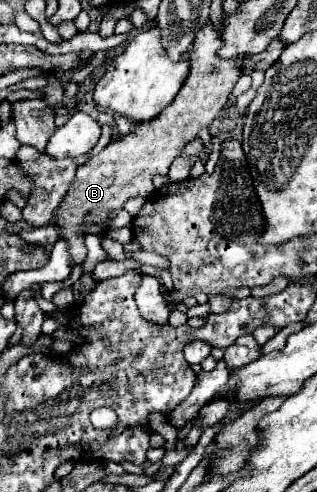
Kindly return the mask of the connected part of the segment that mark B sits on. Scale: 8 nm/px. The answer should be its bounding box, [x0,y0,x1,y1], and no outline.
[55,24,243,266]

